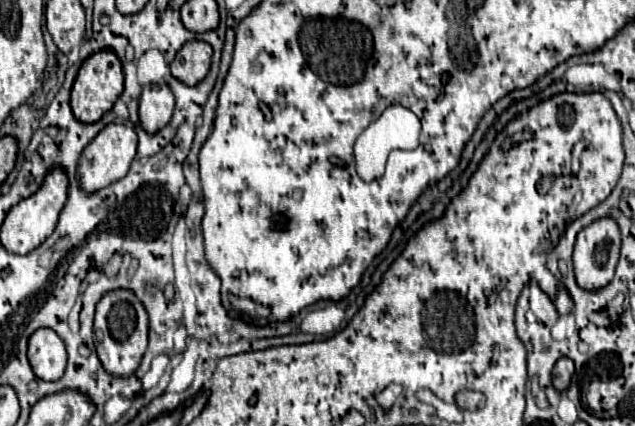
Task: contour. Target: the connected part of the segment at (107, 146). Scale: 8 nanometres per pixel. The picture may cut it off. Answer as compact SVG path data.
M109 123L101 133L83 149L79 161L77 161L77 171L79 171L79 185L85 193L95 193L113 181L119 181L121 177L127 175L129 165L135 157L137 151L137 133L131 127Z

